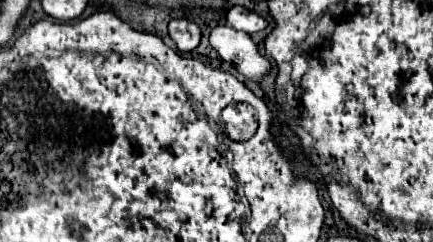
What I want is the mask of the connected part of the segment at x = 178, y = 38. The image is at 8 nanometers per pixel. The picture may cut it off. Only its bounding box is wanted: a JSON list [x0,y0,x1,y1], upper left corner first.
[169,20,201,52]

